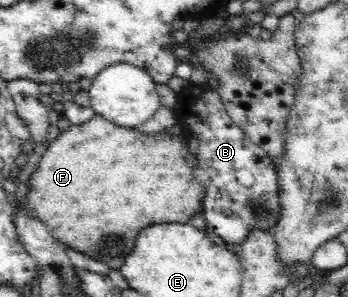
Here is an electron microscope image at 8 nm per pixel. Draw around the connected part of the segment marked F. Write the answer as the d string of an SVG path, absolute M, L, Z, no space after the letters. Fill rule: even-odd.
M95 113L89 121L83 125L71 124L60 135L51 141L41 152L42 160L39 162L37 169L33 172L29 180L29 190L25 199L26 205L32 208L34 215L47 225L49 233L58 241L62 247L71 247L95 261L107 264L110 268L121 269L125 258L131 254L131 248L135 244L137 234L153 224L163 224L167 222L179 221L183 224L189 223L191 218L198 212L201 212L203 199L205 198L206 188L195 177L194 170L198 167L197 153L193 154L188 149L188 135L170 133L167 129L161 132L141 132L138 128L125 128L113 124L110 120L103 118L100 114Z

